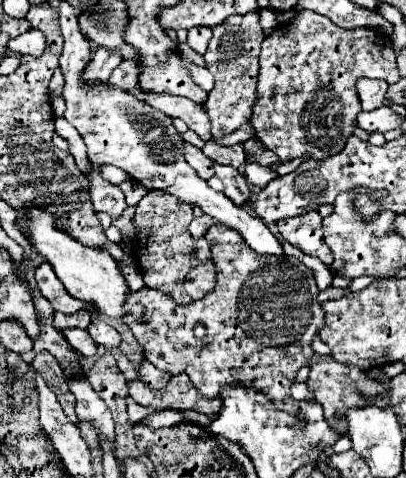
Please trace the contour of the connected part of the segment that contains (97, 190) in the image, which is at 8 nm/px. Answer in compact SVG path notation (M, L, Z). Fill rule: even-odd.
M98 166L92 168L88 178L90 178L90 198L92 198L92 204L94 204L94 210L97 213L106 213L112 218L120 216L122 210L128 206L126 200L124 200L124 194L120 192L120 188L106 182L100 176Z

